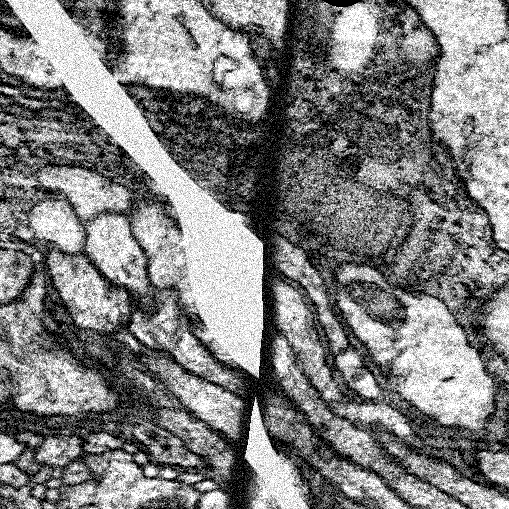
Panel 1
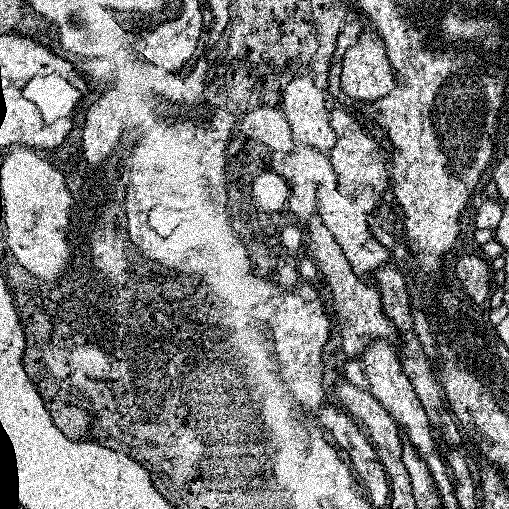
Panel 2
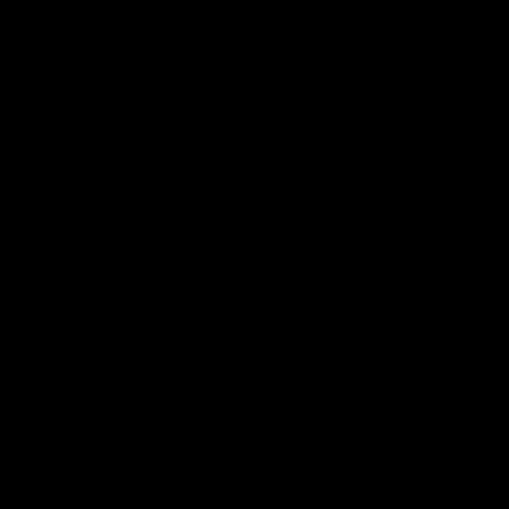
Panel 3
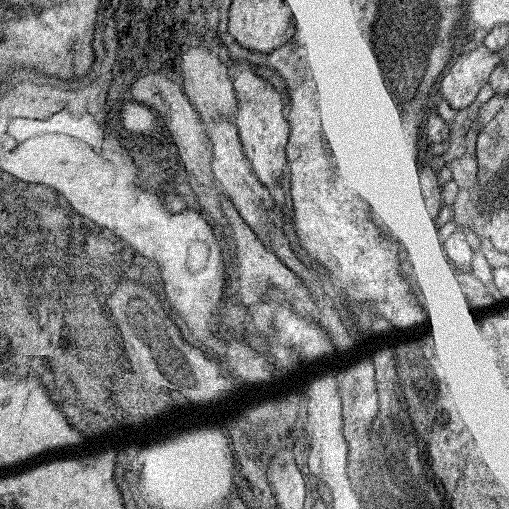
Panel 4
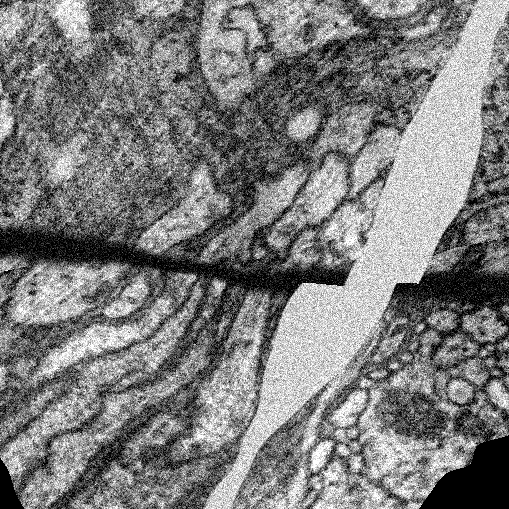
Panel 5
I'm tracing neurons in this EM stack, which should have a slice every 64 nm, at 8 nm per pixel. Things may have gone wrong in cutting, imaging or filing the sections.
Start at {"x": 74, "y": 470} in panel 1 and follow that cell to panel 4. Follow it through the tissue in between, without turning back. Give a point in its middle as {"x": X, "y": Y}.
{"x": 464, "y": 172}

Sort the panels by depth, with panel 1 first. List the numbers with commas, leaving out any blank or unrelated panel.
1, 5, 2, 4

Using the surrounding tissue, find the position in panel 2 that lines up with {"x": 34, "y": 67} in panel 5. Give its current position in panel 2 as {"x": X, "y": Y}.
{"x": 116, "y": 420}

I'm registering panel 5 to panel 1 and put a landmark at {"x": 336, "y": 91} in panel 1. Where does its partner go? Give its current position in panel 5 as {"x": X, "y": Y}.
{"x": 87, "y": 61}

